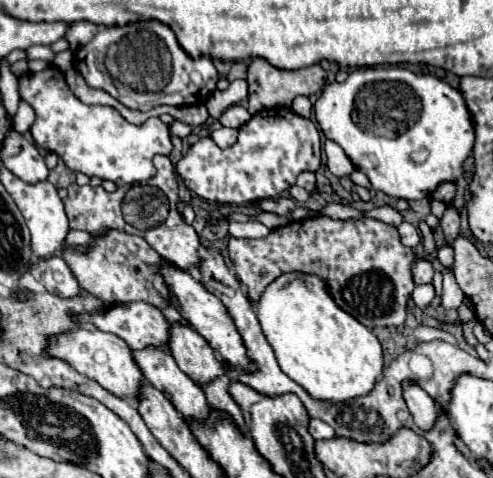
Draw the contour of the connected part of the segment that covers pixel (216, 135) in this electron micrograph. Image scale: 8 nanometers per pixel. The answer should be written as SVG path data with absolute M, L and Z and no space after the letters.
M219 127L211 133L211 139L221 147L227 149L237 141L237 129L229 129L229 127Z

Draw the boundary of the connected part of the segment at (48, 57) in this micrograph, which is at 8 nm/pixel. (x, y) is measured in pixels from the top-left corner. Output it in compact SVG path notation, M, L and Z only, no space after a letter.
M33 45L33 47L29 47L27 51L27 61L33 61L33 59L45 59L45 61L53 61L53 51L51 51L51 47L47 47L47 45Z

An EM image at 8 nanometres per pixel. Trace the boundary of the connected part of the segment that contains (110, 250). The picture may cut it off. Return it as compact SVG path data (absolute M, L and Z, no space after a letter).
M111 231L107 237L97 237L95 241L97 245L89 249L87 255L75 253L73 249L67 249L67 253L61 255L67 265L71 265L75 279L87 293L99 297L109 307L131 301L145 301L159 309L171 305L171 291L161 275L163 257L151 245L147 245L147 241L125 231Z

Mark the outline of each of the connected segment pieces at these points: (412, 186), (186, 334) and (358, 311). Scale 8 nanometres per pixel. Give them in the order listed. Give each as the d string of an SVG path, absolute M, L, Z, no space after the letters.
M397 65L357 69L347 77L345 83L335 81L325 85L321 97L315 103L315 119L325 137L335 141L351 159L355 169L369 177L373 189L407 201L431 195L445 181L457 181L475 143L475 129L471 125L463 95L437 77L417 75Z
M171 325L169 351L179 369L199 385L207 385L225 373L225 363L189 325Z
M309 217L291 221L263 239L231 237L229 257L251 301L257 303L267 285L283 273L313 273L325 281L333 301L369 329L403 325L407 299L415 289L411 275L415 251L399 241L397 227L375 219L333 221L329 217Z

